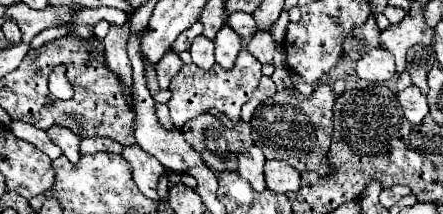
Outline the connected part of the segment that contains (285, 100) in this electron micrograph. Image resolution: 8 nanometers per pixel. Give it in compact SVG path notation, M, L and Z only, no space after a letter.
M278 44L274 54L276 70L270 76L276 84L276 94L264 100L252 114L250 126L254 130L254 144L264 152L266 160L284 160L290 166L294 166L300 174L310 170L326 176L332 170L326 152L332 142L332 106L336 102L336 94L328 84L318 84L310 96L304 96L300 92L290 94L292 82L284 62L286 54L284 48Z

